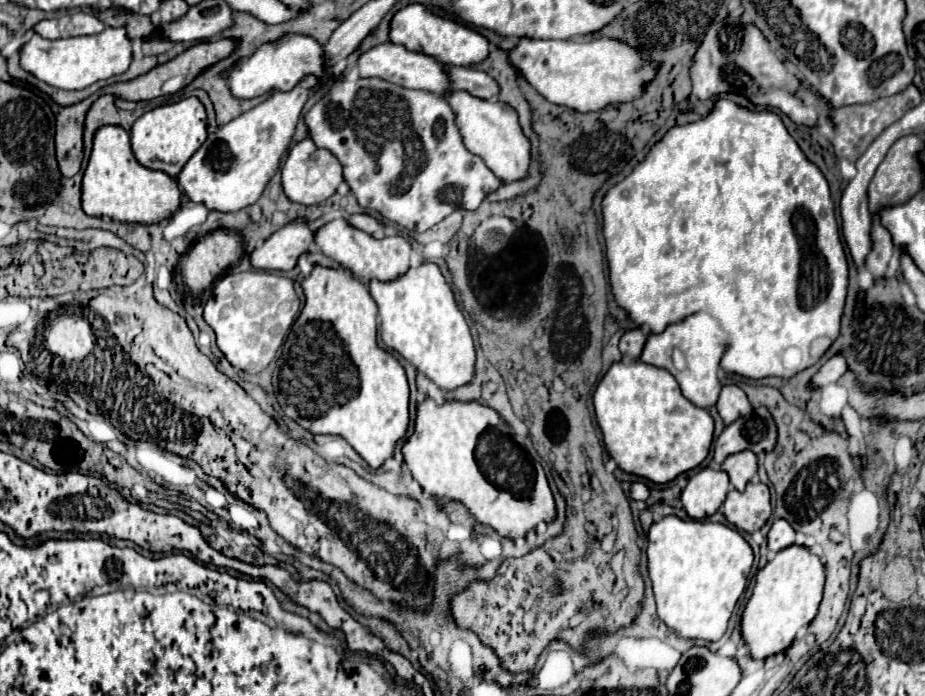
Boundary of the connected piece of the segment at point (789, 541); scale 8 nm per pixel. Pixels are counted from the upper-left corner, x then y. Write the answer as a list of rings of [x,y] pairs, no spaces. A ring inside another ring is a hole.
[[[775,520],[767,536],[767,548],[771,552],[781,552],[783,548],[789,548],[793,544],[795,544],[795,530],[791,528],[791,524],[787,524],[787,520]]]

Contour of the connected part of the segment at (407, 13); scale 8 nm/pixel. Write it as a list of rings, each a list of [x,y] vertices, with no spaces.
[[[409,4],[403,6],[391,22],[389,30],[391,42],[393,44],[403,44],[411,52],[421,52],[431,58],[435,58],[441,64],[451,64],[451,66],[471,66],[479,64],[489,56],[489,40],[481,36],[479,32],[463,26],[457,20],[437,16],[423,8],[423,4]]]

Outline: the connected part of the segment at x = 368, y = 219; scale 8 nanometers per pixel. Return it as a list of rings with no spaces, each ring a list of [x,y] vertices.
[[[369,214],[347,216],[347,222],[349,222],[349,226],[367,232],[367,234],[373,236],[373,238],[383,238],[383,236],[385,236],[385,234],[383,234],[383,224],[379,224],[379,222],[377,222],[373,216],[369,216]]]

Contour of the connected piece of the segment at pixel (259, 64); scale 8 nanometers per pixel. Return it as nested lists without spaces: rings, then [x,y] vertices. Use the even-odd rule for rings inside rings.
[[[289,34],[277,42],[263,44],[253,56],[247,60],[241,60],[227,72],[227,80],[231,86],[233,96],[237,98],[257,98],[265,92],[275,92],[275,90],[287,90],[293,88],[303,76],[315,72],[319,76],[319,86],[325,84],[333,74],[323,72],[323,48],[309,36],[297,36]]]

